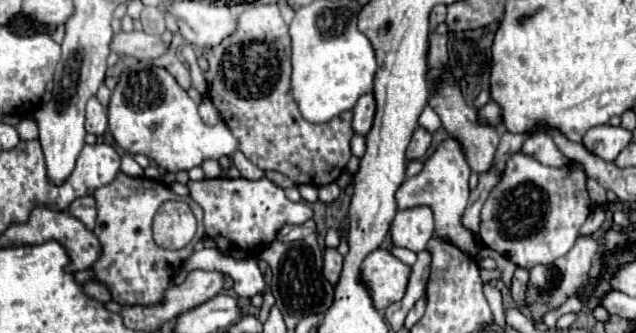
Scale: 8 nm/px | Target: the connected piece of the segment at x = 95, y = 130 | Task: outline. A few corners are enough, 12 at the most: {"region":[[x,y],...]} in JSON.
{"region":[[91,97],[87,133],[101,137],[107,129],[107,109]]}

